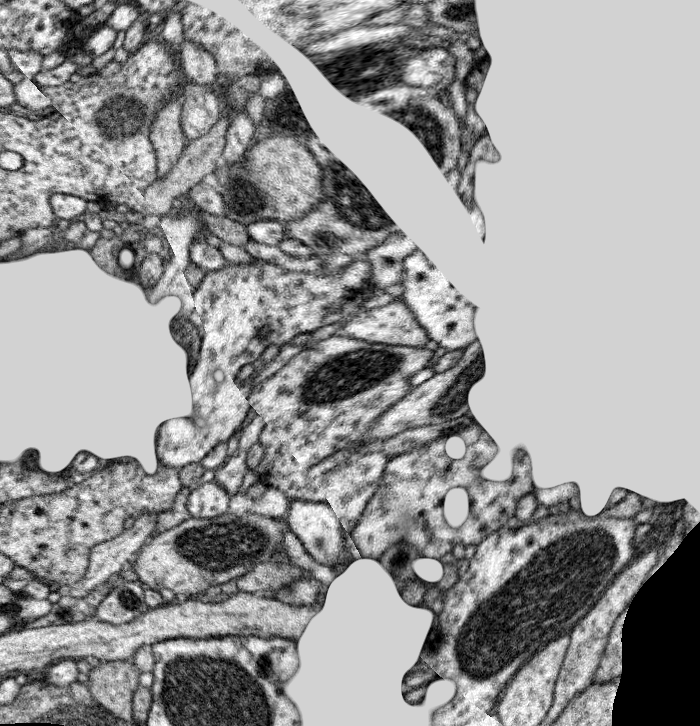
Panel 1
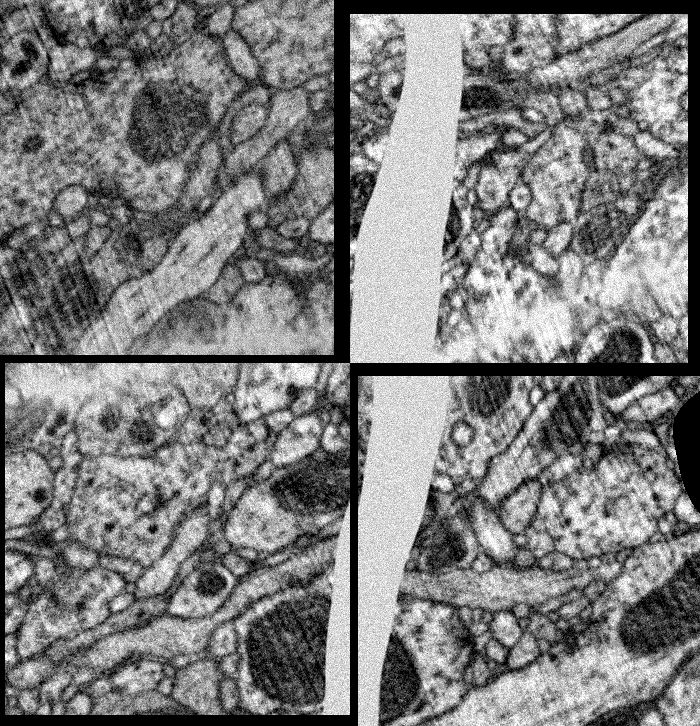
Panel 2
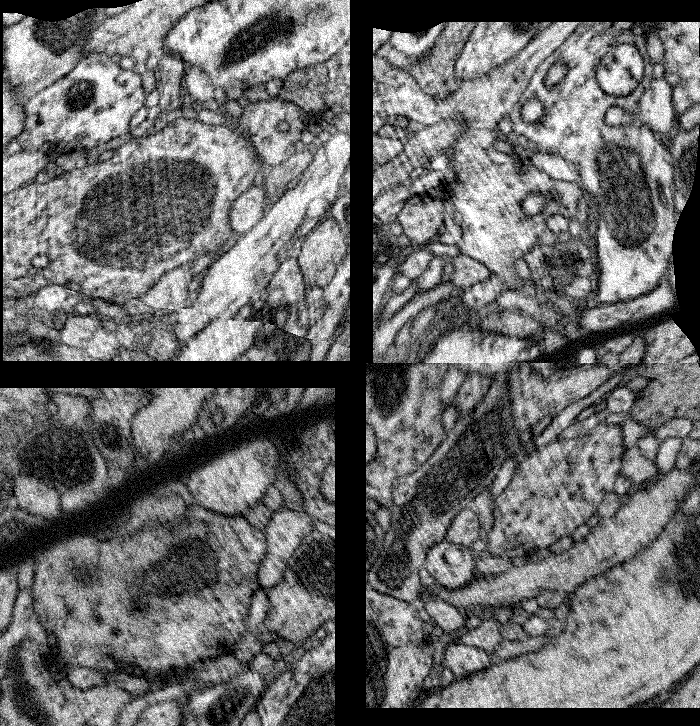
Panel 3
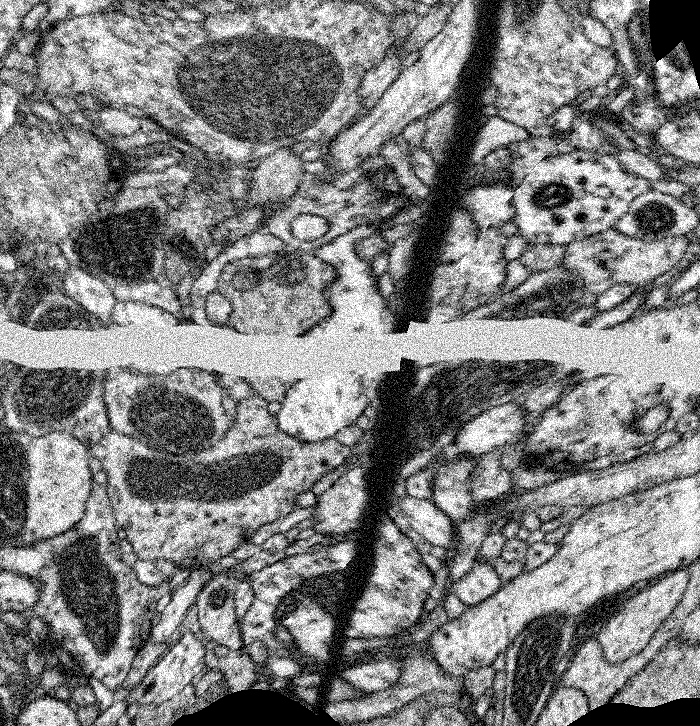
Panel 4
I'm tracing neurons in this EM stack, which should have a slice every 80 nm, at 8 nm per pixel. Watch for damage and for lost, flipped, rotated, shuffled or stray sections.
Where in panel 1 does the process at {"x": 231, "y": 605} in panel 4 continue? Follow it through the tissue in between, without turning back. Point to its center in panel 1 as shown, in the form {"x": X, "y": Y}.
{"x": 128, "y": 600}

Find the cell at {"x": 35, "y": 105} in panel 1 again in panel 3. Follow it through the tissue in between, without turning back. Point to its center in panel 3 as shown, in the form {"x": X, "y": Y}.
{"x": 8, "y": 175}

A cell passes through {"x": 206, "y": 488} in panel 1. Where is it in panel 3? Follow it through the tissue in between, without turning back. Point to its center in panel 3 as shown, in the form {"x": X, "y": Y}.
{"x": 290, "y": 528}

